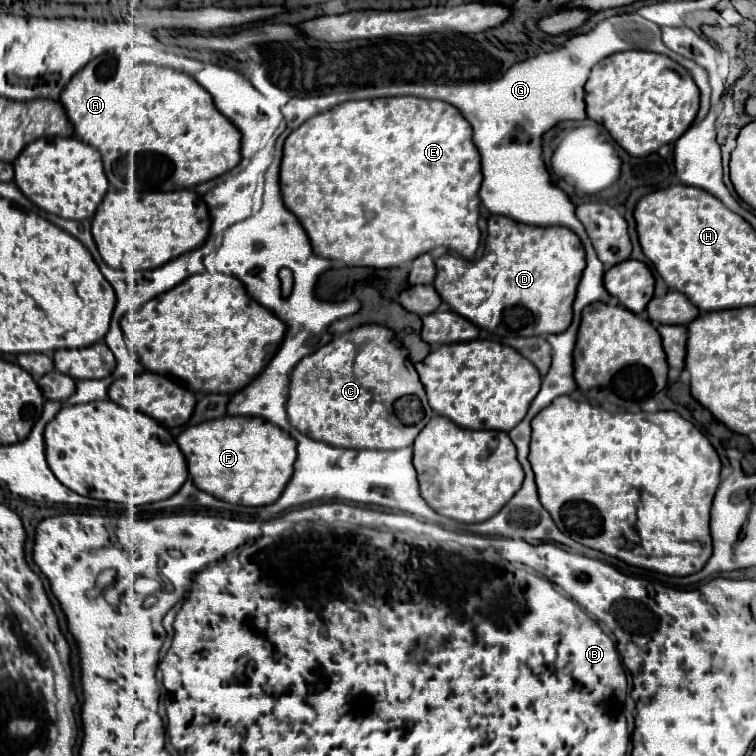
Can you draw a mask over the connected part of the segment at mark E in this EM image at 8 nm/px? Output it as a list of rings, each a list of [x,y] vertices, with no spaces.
[[[385,97],[385,99],[365,99],[365,101],[345,101],[325,113],[319,113],[311,119],[307,119],[299,129],[291,131],[291,135],[285,141],[283,147],[283,163],[281,163],[281,195],[289,211],[297,215],[303,229],[309,235],[311,247],[315,255],[325,259],[339,259],[349,265],[363,263],[365,267],[377,267],[387,269],[405,261],[415,259],[417,255],[423,255],[435,247],[449,247],[459,251],[463,257],[471,259],[479,247],[479,187],[481,187],[483,175],[481,175],[481,163],[479,163],[479,151],[471,141],[471,125],[469,121],[455,111],[453,105],[445,101],[433,101],[433,99],[419,99],[419,97]]]

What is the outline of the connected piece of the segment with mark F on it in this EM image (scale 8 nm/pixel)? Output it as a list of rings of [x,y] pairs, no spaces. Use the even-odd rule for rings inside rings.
[[[231,417],[205,421],[187,427],[177,445],[183,451],[193,483],[227,503],[261,507],[275,503],[293,475],[295,463],[295,439],[277,425],[261,417]]]

